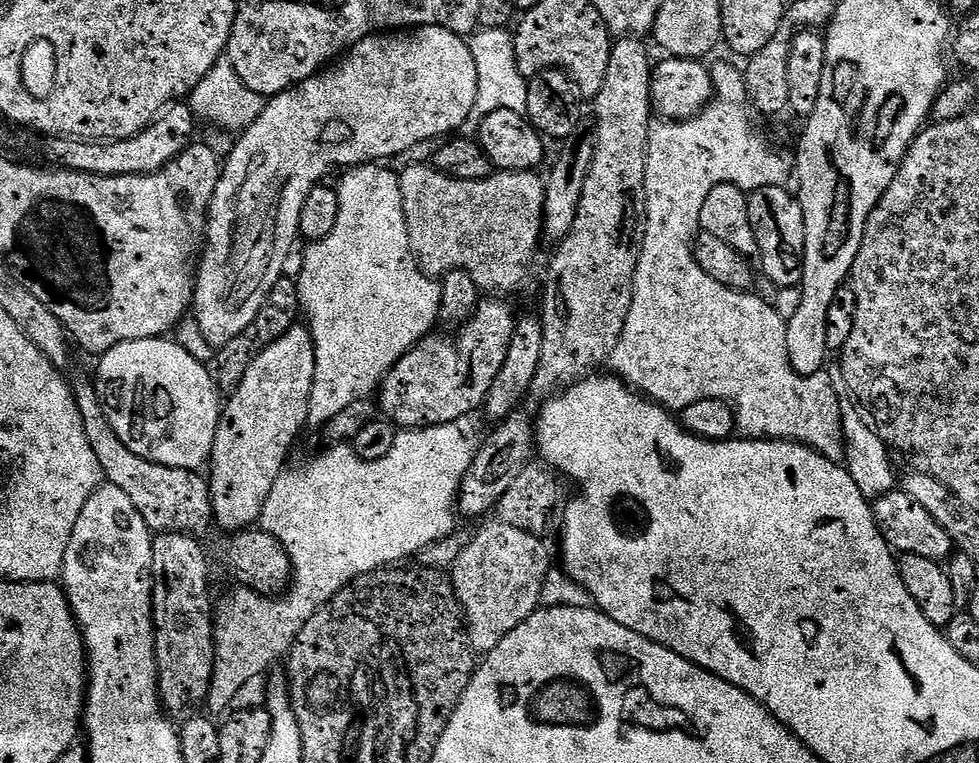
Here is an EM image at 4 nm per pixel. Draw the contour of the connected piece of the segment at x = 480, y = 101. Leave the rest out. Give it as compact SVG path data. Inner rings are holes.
M479 29L469 37L469 46L478 69L478 95L475 98L474 110L459 128L459 133L466 138L475 137L479 133L481 122L497 110L514 110L525 115L528 110L527 95L516 96L516 86L522 77L516 66L515 37L509 29Z

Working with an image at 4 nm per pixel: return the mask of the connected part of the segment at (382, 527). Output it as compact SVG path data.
M459 423L441 426L439 428L427 429L426 436L428 441L425 442L424 448L401 448L395 446L390 450L384 458L378 461L364 461L360 457L353 445L348 442L336 442L325 450L321 456L313 458L309 464L304 464L300 468L300 472L291 472L285 470L274 482L274 490L270 490L270 498L266 498L266 506L262 506L262 514L260 515L258 524L263 531L268 532L274 538L278 538L278 542L286 550L286 554L292 563L292 582L286 594L279 598L270 596L260 596L256 592L247 590L236 590L236 593L225 602L219 605L218 611L214 616L214 627L216 629L216 661L214 662L214 674L212 675L212 685L208 691L208 699L206 708L209 713L224 712L227 713L231 709L231 703L234 701L234 694L238 693L243 685L250 678L263 676L268 672L267 668L272 668L276 663L283 661L288 655L288 651L292 648L297 634L302 630L302 626L306 626L306 622L310 622L310 618L314 618L314 614L318 614L318 610L322 610L322 606L326 606L326 602L330 602L334 597L344 589L350 582L354 582L359 576L365 576L371 572L377 572L380 568L399 565L407 556L415 557L423 552L424 549L430 547L434 543L446 538L452 534L457 527L458 521L458 493L460 491L460 483L466 474L466 470L470 470L470 462L474 455L474 444L468 441L466 433L460 429Z

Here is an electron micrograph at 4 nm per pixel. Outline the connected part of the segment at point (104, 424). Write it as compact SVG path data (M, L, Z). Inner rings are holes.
M80 376L71 381L70 387L76 396L78 414L82 414L82 426L86 430L86 439L94 449L98 462L104 471L104 480L118 486L130 502L134 502L134 510L142 514L146 526L153 534L162 532L186 532L201 534L208 527L213 527L212 489L209 481L200 477L199 471L176 469L170 466L155 464L146 458L139 457L128 449L110 424L104 410L97 385Z

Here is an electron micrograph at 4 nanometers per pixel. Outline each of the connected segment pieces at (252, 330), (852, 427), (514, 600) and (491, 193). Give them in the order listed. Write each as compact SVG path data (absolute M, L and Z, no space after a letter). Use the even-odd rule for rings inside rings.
M281 278L278 282L274 282L274 290L270 290L266 302L262 302L262 310L258 310L254 322L250 322L250 326L246 326L246 330L242 330L242 334L238 334L238 338L232 338L215 353L214 375L220 392L224 394L235 392L236 387L242 382L246 370L250 370L250 362L254 362L254 358L258 358L258 354L262 354L262 350L266 350L274 342L278 342L278 338L282 338L282 334L286 334L286 330L295 326L301 316L300 295L295 279Z
M838 362L827 365L826 371L839 395L840 421L843 422L844 436L844 459L843 463L847 472L858 485L858 490L862 491L864 497L875 500L886 493L895 491L898 484L898 476L895 476L891 462L888 460L890 450L880 433L867 420L863 409L853 399L842 374L841 366ZM832 364L832 365L831 365Z
M503 522L484 524L480 529L475 529L469 546L452 564L450 579L460 603L460 611L464 614L468 644L473 653L492 652L498 646L498 642L502 642L502 638L510 634L510 630L526 622L530 614L534 614L537 608L541 607L542 586L546 582L548 573L554 568L543 543L545 541L541 537L527 533L526 530L518 530L517 527Z
M431 163L410 166L406 171L399 173L400 189L402 190L402 206L406 214L406 226L408 227L408 237L412 243L412 255L416 257L420 269L427 272L433 278L443 278L450 271L465 271L477 284L479 291L484 294L508 294L504 292L516 292L524 284L524 279L528 276L528 267L532 264L532 259L536 256L536 247L542 241L544 230L544 203L546 202L546 190L544 189L546 180L543 175L539 176L539 171L531 172L501 172L493 171L492 175L481 180L459 180L450 178L433 168Z

